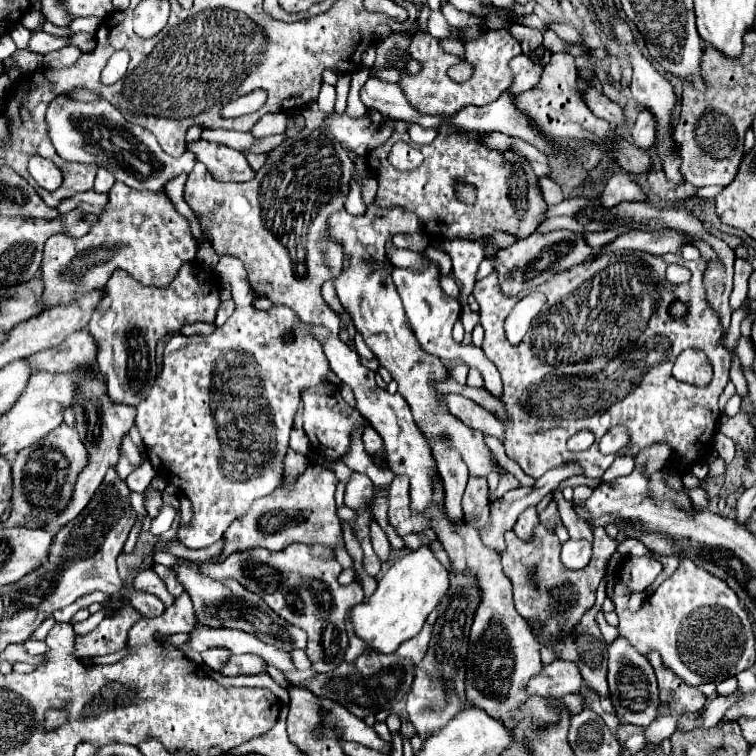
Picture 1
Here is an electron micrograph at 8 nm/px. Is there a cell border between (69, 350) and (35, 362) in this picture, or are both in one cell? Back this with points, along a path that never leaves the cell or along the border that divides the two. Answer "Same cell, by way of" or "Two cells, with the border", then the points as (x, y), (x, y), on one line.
Same cell, by way of (53, 365)

